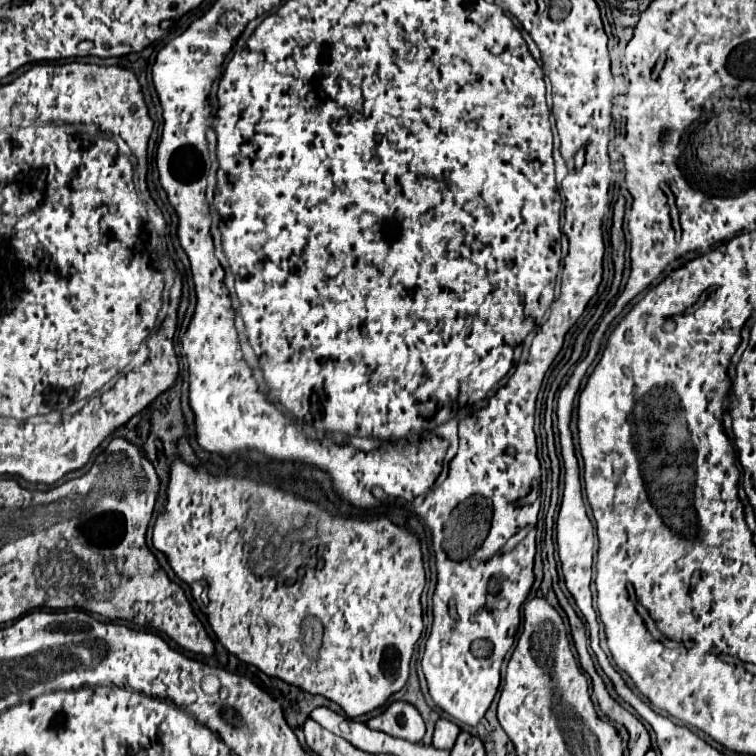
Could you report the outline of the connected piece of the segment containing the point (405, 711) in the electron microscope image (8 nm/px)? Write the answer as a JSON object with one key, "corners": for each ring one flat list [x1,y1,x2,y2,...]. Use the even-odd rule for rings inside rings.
{"corners":[[407,701,391,703,383,713,369,719,367,725,375,727,377,731,385,731,393,737,409,739,413,743,421,741,425,735,425,721,421,713]]}

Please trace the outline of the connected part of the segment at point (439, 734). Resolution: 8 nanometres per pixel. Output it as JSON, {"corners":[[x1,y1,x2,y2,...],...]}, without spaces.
{"corners":[[439,719,437,727,435,727,435,733,433,733,433,747,453,749,459,733,461,733,459,725,455,725,453,721,447,721,447,719]]}

